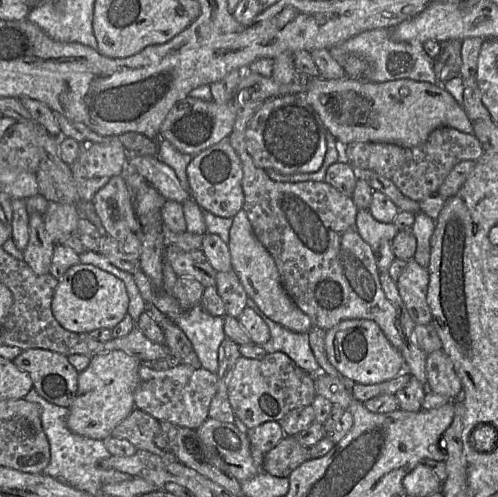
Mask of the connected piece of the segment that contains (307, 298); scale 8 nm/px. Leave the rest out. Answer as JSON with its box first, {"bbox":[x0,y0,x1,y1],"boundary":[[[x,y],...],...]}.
{"bbox":[227,101,401,352],"boundary":[[[247,101],[238,109],[227,140],[242,163],[242,210],[246,212],[256,237],[273,257],[285,291],[310,317],[313,326],[329,330],[348,319],[372,320],[401,352],[396,311],[383,291],[375,252],[358,232],[358,208],[353,198],[325,181],[273,181],[248,154],[246,129],[263,103]]]}

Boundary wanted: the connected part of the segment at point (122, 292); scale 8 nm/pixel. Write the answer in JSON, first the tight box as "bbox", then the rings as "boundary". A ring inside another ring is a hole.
{"bbox":[51,263,129,333],"boundary":[[[79,263],[70,267],[58,280],[51,309],[54,318],[66,330],[89,333],[112,329],[127,315],[129,298],[122,280],[91,264]]]}

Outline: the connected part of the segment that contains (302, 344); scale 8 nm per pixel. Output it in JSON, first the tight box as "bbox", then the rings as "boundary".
{"bbox":[247,298,321,376],"boundary":[[[250,298],[247,306],[253,309],[268,325],[271,333],[269,350],[279,351],[291,358],[300,368],[312,376],[321,374],[321,367],[315,359],[309,344],[308,334],[296,333],[267,317]]]}

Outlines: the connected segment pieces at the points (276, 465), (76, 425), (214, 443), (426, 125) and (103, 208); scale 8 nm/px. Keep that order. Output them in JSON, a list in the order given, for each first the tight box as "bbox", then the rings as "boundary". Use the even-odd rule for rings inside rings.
[{"bbox":[263,436,311,478],"boundary":[[[285,436],[264,455],[263,471],[272,476],[288,478],[292,471],[310,459],[311,447],[300,445],[293,436]]]},{"bbox":[66,350,141,440],"boundary":[[[121,350],[92,357],[89,366],[78,375],[77,392],[66,419],[69,430],[94,440],[106,440],[112,436],[114,428],[135,409],[141,365],[137,358]]]},{"bbox":[196,417,261,481],"boundary":[[[209,417],[196,430],[200,439],[208,446],[213,447],[222,457],[232,475],[239,481],[249,480],[261,471],[255,466],[251,455],[251,443],[247,433],[241,432],[231,423],[225,423]]]},{"bbox":[304,76,473,148],"boundary":[[[344,76],[336,80],[321,77],[309,78],[304,93],[306,101],[315,109],[328,132],[340,143],[352,142],[387,143],[413,148],[424,143],[430,133],[440,127],[450,127],[463,133],[473,134],[473,122],[464,108],[442,86],[411,79],[387,82],[353,80]]]},{"bbox":[78,174,144,255],"boundary":[[[124,174],[112,177],[94,196],[92,202],[82,202],[78,205],[81,218],[92,222],[101,234],[111,236],[121,246],[122,250],[131,255],[141,254],[144,234],[141,224],[135,214]]]}]

